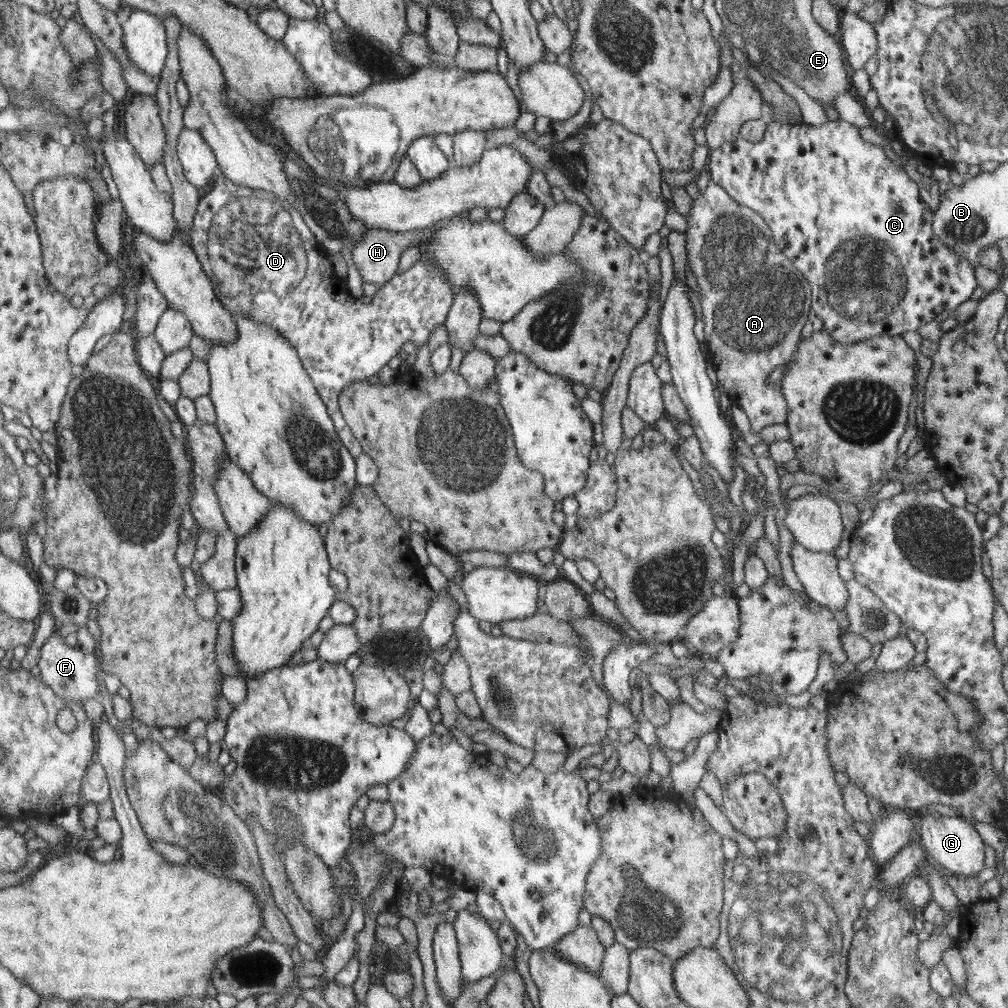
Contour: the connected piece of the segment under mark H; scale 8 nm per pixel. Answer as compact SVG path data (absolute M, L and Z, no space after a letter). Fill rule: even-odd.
M387 229L366 231L351 248L352 260L363 282L383 287L397 275L400 254L428 234L430 230L420 232L420 229L400 233Z

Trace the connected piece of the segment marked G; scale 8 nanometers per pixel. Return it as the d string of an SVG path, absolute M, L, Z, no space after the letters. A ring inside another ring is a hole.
M930 810L920 820L920 836L918 838L924 842L929 860L942 868L943 871L970 877L978 874L984 868L984 848L986 844L967 819L936 816Z

